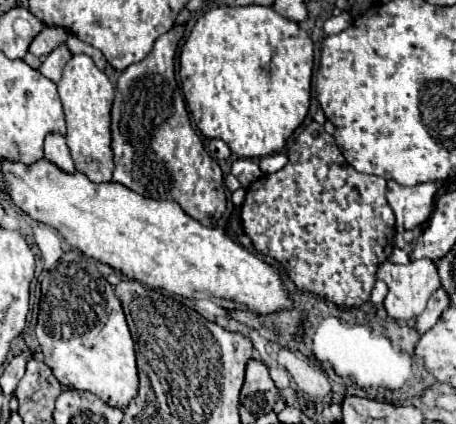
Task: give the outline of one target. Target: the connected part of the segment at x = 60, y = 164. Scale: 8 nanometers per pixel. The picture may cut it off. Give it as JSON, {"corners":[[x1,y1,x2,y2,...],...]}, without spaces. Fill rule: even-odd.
{"corners":[[56,133,48,135,46,141,44,141,44,157,46,157,50,163,54,163,58,169,62,169,64,173,76,173,64,137,60,137,60,135,56,135]]}

